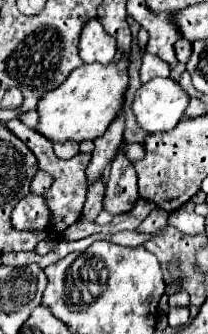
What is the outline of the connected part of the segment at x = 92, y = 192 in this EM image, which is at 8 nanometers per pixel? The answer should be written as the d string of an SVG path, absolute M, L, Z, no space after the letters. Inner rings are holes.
M99 175L87 189L87 201L83 207L83 219L95 221L97 213L103 209L103 175Z

